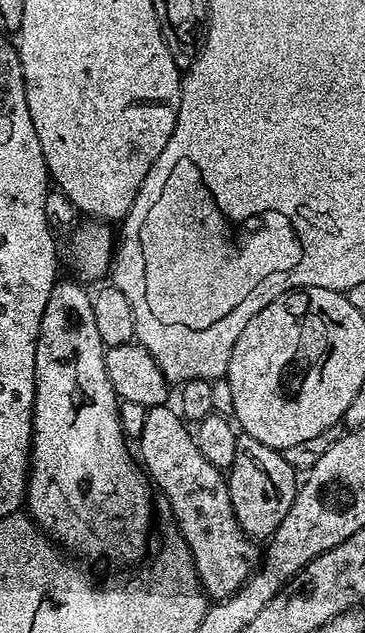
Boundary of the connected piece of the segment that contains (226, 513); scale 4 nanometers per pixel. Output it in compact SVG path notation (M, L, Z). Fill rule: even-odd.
M169 404L146 411L144 429L136 439L136 453L149 480L166 495L182 532L181 540L194 556L203 593L210 599L231 597L246 581L252 567L259 564L260 549L254 546L255 538L242 530L232 511L227 474L204 457L191 426Z

